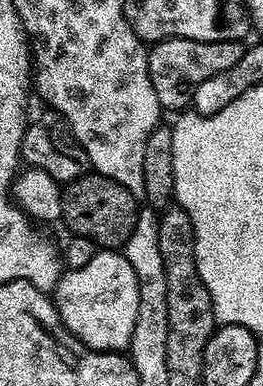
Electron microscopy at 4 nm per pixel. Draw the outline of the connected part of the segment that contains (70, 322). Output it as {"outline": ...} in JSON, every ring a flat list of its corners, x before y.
{"outline":[[102,249,88,265,75,271,67,270,65,274,57,280,52,298,66,328,91,351,125,352,132,341,140,309,138,278,125,254]]}

